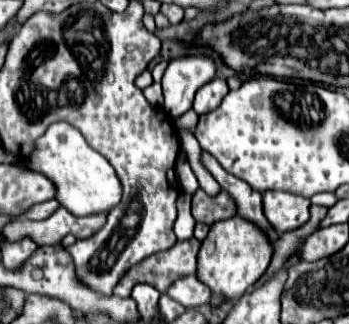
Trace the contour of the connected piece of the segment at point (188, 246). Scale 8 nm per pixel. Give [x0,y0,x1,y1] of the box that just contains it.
[114,237,201,297]

